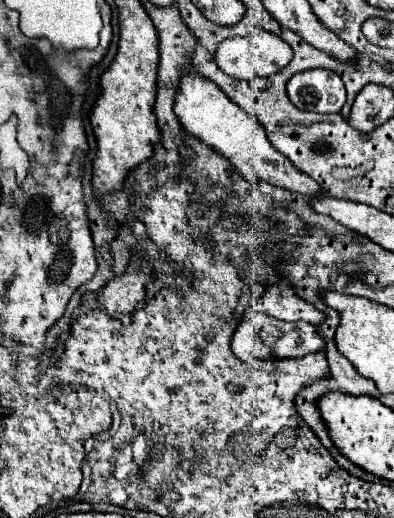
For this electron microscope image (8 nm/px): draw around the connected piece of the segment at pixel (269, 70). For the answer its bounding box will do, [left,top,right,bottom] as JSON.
[214,28,292,80]

